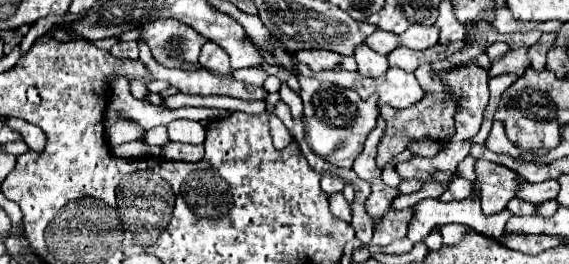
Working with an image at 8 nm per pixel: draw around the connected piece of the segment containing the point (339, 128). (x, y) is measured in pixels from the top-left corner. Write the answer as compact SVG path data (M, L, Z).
M297 74L301 84L301 100L305 106L305 140L309 148L337 168L353 168L363 144L377 124L377 96L361 100L357 92L339 88L331 82L319 82Z

